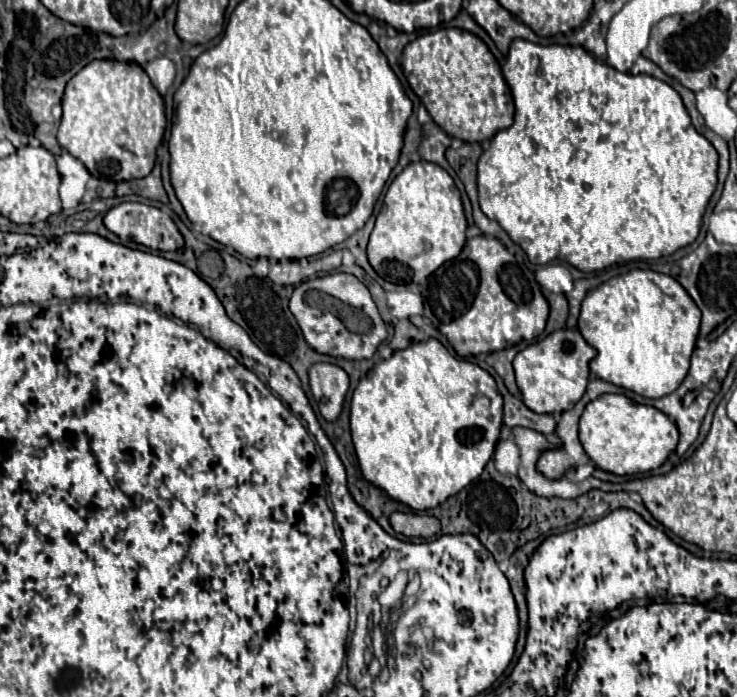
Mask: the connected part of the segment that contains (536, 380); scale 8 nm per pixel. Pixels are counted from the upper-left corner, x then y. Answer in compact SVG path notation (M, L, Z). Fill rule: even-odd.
M560 329L522 349L514 357L516 383L522 393L522 401L534 413L562 413L572 409L586 391L590 361L596 357L578 329Z

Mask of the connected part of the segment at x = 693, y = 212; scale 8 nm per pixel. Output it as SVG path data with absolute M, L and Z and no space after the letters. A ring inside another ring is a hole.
M514 39L510 45L506 63L502 65L504 79L512 91L514 99L514 123L512 127L500 131L490 147L482 153L478 161L478 195L482 211L500 223L500 227L510 235L510 239L524 249L532 263L548 263L552 259L562 259L580 271L602 271L614 263L634 261L634 259L658 259L672 255L674 251L690 245L700 231L702 215L708 207L710 197L718 185L718 153L712 143L702 137L686 113L680 95L664 81L650 75L628 75L616 71L614 67L600 63L582 47L572 45L538 45L526 39Z

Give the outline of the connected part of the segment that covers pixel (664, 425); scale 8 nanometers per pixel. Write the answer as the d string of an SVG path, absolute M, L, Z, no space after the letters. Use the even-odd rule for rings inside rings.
M600 395L580 417L580 441L588 457L604 471L636 475L658 469L678 445L678 427L658 409L640 405L626 395Z

